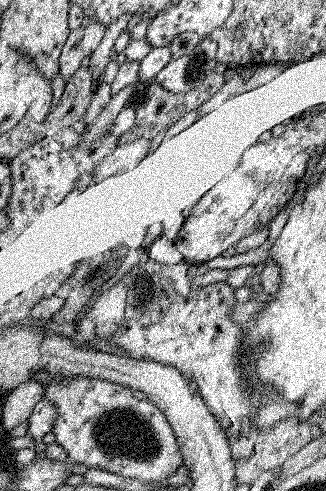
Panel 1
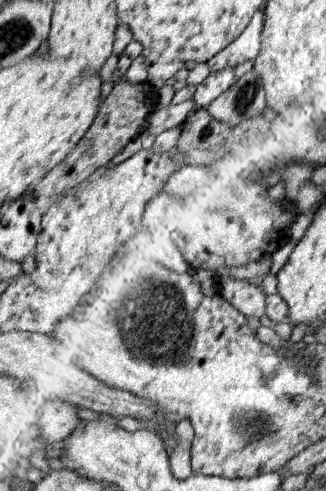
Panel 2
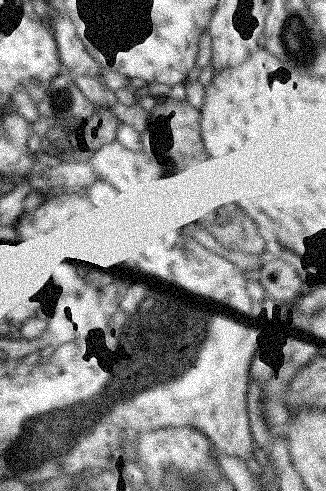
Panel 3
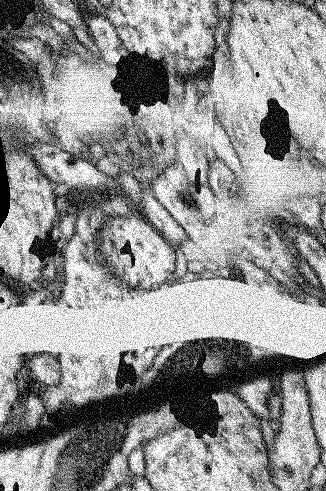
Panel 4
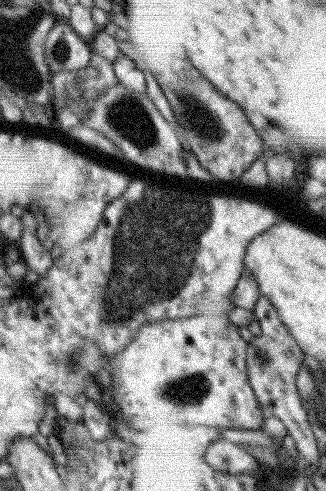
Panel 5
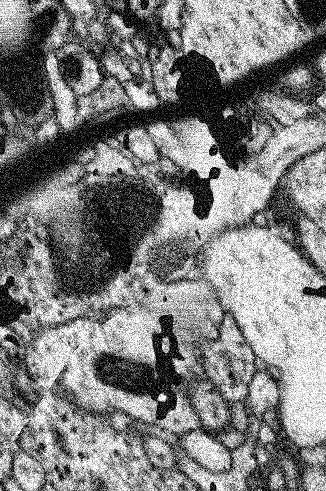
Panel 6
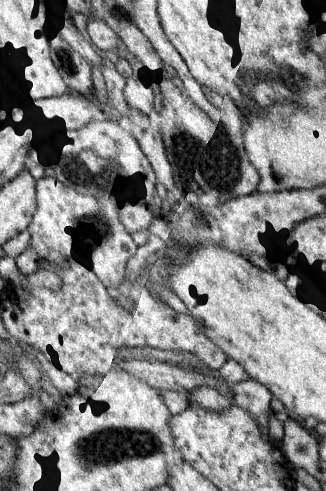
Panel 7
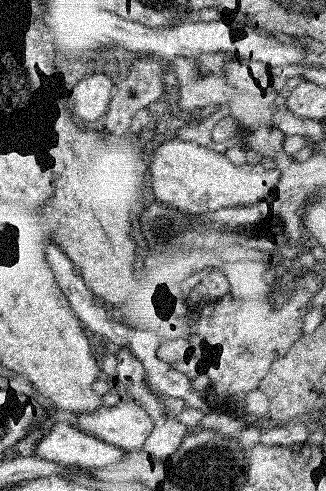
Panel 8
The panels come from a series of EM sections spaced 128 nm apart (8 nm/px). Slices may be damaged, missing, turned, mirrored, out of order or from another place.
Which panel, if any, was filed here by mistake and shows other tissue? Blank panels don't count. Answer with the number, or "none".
8

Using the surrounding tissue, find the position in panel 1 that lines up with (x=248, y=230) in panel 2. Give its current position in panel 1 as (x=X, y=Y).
(x=250, y=196)

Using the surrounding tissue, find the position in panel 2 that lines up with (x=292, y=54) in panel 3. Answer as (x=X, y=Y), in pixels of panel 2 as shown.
(x=7, y=46)

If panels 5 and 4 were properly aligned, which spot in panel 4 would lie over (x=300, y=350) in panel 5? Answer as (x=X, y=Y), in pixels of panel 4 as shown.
(x=314, y=444)

